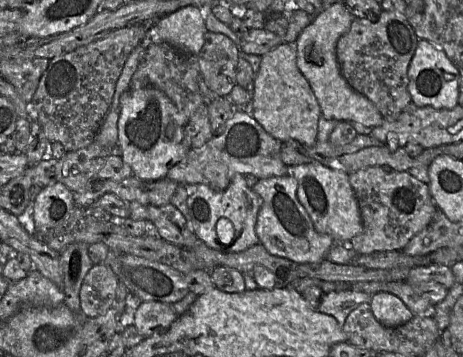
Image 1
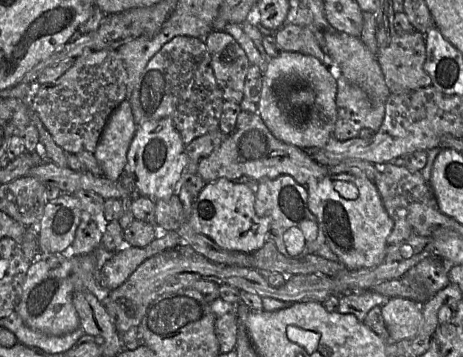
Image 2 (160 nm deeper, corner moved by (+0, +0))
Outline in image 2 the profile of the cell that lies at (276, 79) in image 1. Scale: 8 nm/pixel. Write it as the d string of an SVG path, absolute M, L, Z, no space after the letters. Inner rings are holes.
M280 50L279 54L267 60L263 71L263 82L257 113L261 116L271 133L280 141L305 151L322 149L332 137L337 118L337 79L334 66L327 66L310 55ZM296 82L307 86L314 95L313 105L305 109L305 123L291 118L280 104L279 87Z

